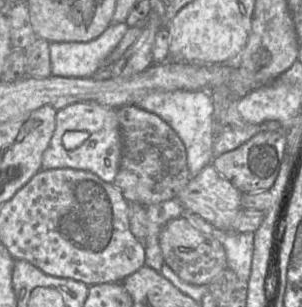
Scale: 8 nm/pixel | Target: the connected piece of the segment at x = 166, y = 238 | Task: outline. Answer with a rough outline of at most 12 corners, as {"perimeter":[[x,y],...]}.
{"perimeter":[[184,216],[164,225],[164,262],[184,282],[208,285],[228,268],[220,240]]}

